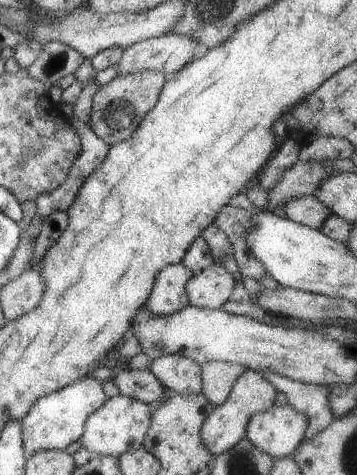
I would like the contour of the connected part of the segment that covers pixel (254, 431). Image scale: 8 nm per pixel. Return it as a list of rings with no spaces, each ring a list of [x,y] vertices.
[[[272,405],[268,411],[256,413],[247,426],[247,439],[258,447],[262,453],[274,458],[291,456],[302,442],[302,437],[308,428],[308,417],[294,407],[287,405]]]

